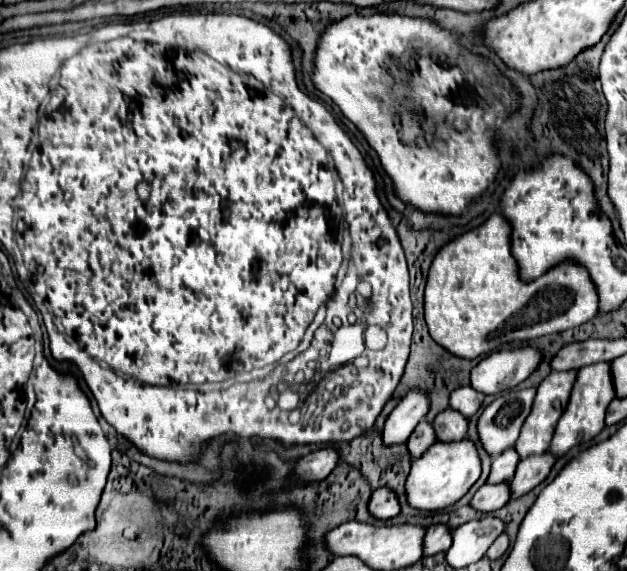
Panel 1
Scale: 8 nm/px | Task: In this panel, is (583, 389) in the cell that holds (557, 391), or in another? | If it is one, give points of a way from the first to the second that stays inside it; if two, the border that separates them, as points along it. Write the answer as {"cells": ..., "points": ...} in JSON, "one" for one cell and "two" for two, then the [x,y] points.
{"cells":"two","points":[[547,451],[550,447],[556,424],[561,420],[560,416],[565,412],[568,405],[568,400],[576,381],[576,371]]}

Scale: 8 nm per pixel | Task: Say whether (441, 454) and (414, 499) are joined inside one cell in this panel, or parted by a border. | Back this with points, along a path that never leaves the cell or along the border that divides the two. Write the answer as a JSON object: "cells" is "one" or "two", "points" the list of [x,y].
{"cells":"one","points":[[425,474]]}

